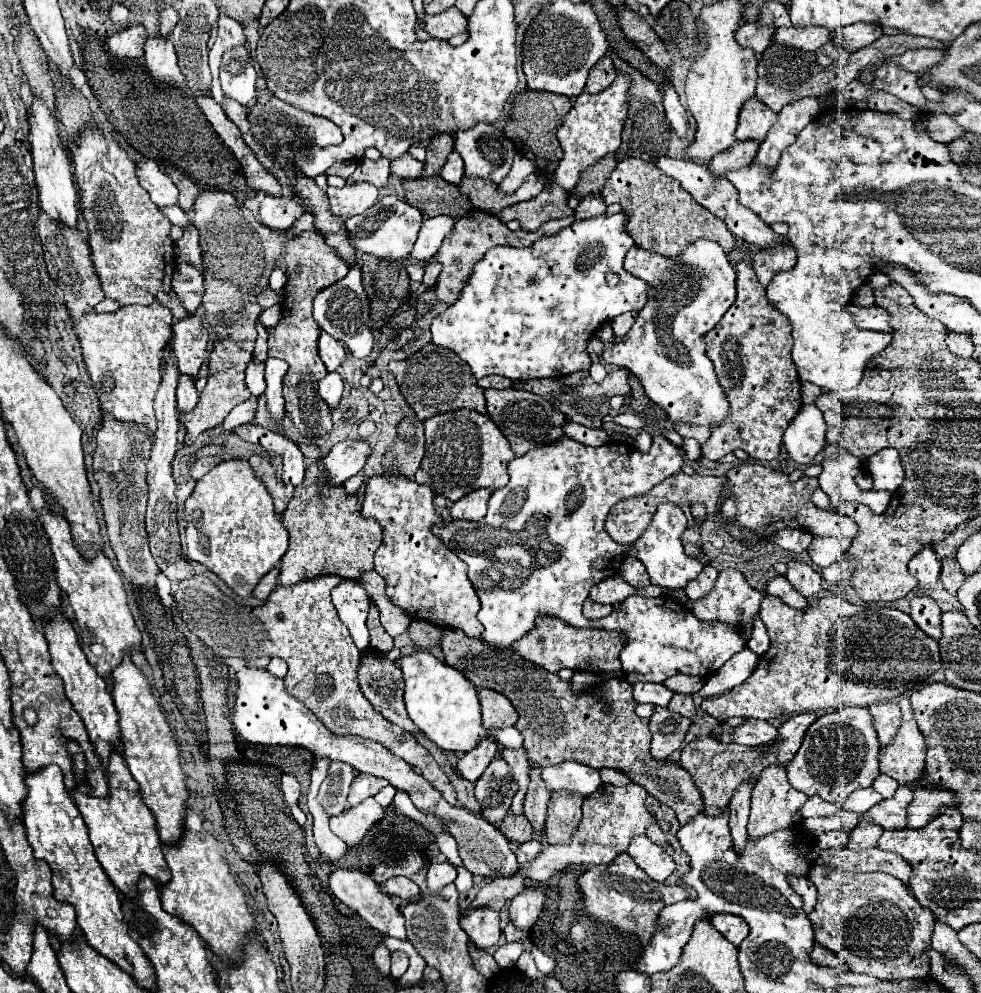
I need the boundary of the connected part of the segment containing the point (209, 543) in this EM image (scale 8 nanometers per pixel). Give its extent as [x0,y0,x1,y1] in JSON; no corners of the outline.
[185,459,287,599]

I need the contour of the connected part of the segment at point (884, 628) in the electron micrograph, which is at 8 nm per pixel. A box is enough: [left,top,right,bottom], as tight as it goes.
[701,595,941,721]

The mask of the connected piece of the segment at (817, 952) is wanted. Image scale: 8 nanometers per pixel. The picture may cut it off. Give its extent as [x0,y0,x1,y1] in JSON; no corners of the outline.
[809,943,847,969]

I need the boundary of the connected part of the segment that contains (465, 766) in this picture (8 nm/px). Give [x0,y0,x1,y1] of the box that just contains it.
[457,741,499,781]

